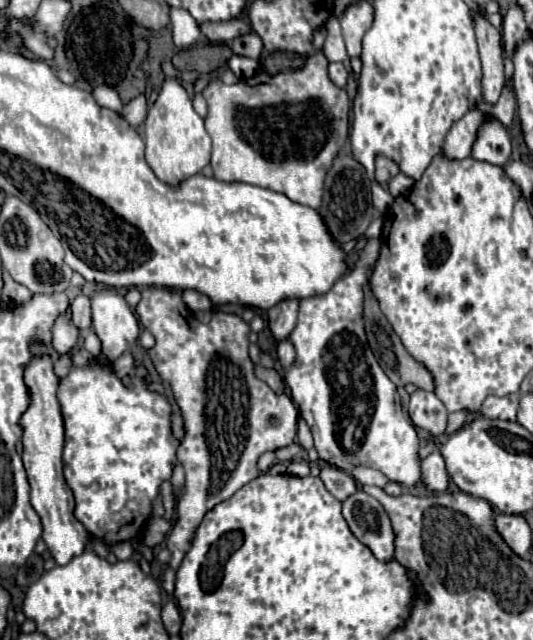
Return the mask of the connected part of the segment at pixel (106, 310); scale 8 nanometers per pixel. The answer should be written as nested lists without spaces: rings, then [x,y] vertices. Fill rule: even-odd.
[[[100,289],[92,297],[92,327],[102,341],[102,353],[108,359],[120,357],[130,349],[140,333],[138,319],[116,289]]]

